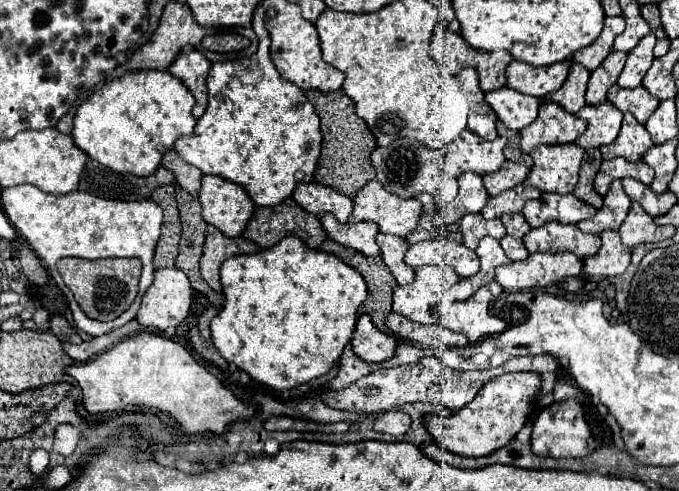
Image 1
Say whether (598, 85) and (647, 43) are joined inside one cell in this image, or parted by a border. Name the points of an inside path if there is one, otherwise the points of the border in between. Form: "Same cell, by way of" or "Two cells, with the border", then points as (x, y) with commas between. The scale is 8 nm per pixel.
Two cells, with the border (617, 84), (617, 79), (619, 78), (619, 75), (621, 74), (623, 67), (625, 66), (627, 54)

